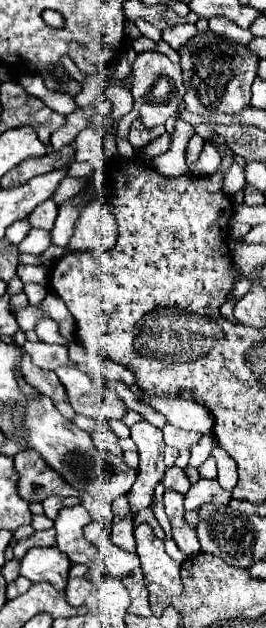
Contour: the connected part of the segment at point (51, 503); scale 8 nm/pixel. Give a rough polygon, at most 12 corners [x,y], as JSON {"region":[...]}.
{"region":[[48,497],[44,515],[54,519],[60,509],[82,503],[78,497]]}

